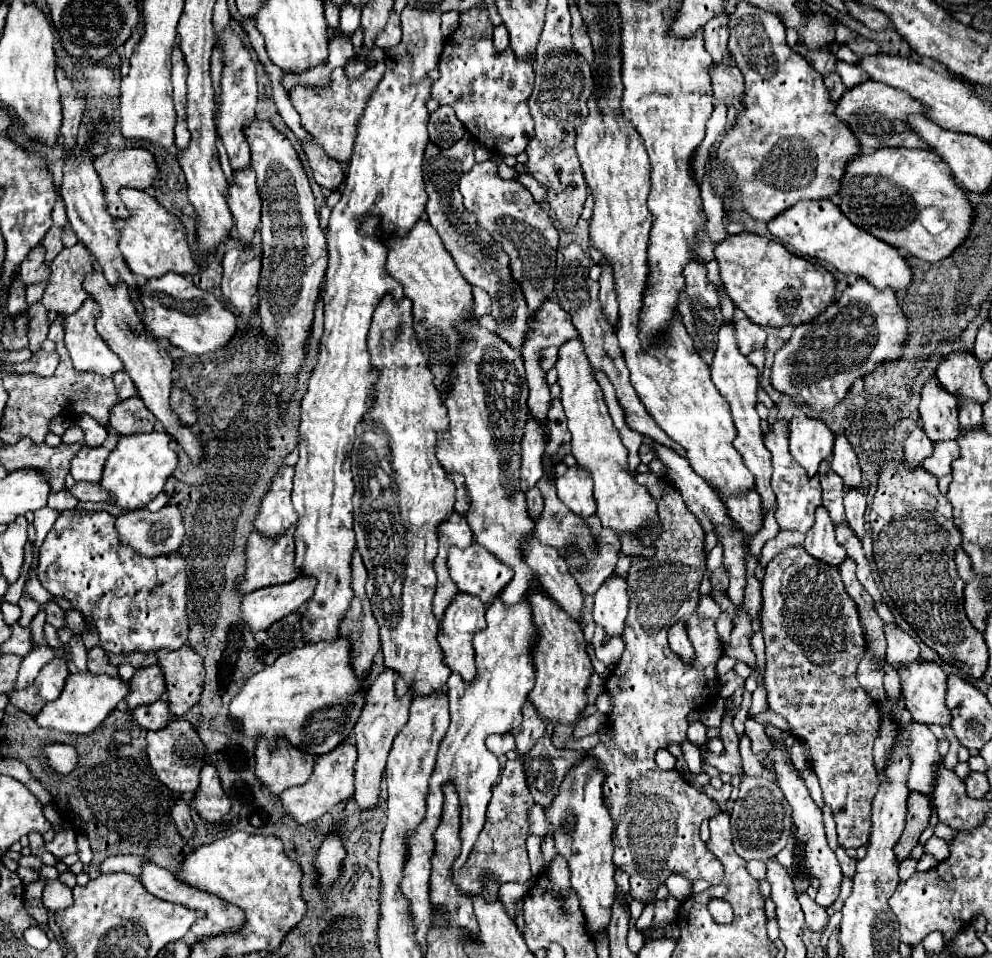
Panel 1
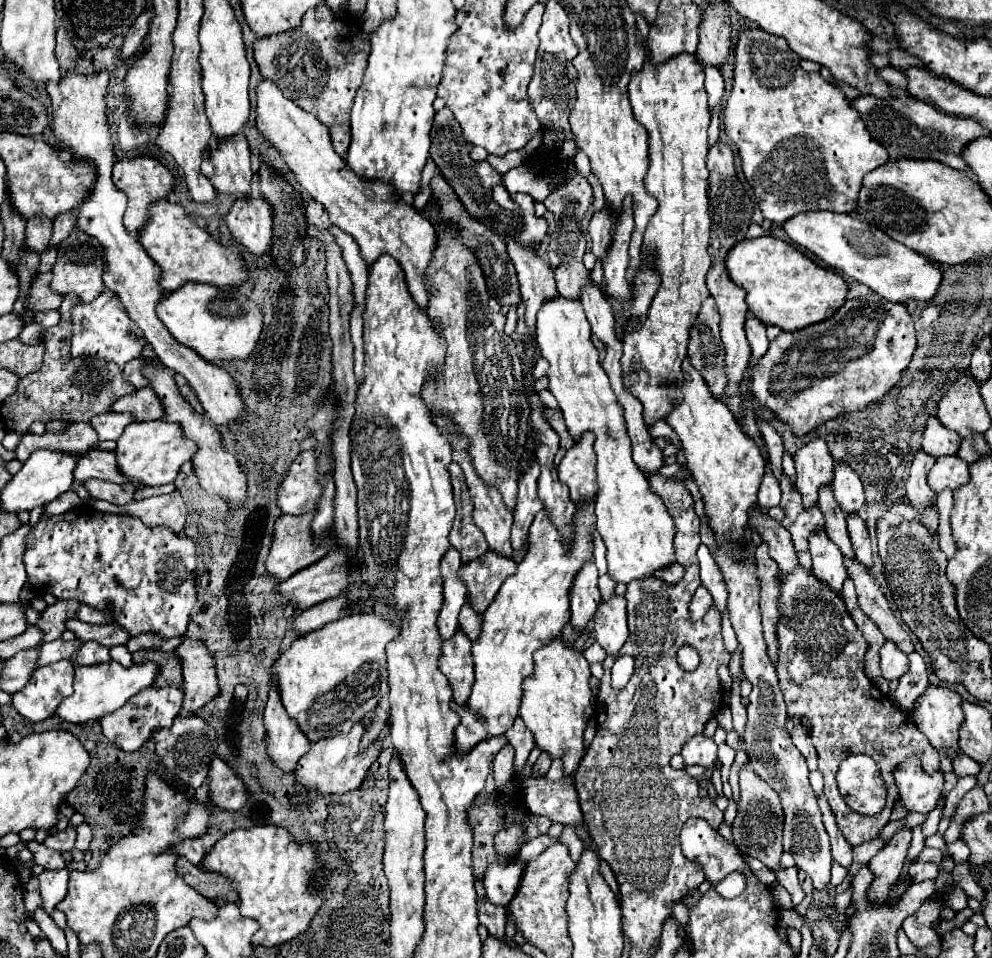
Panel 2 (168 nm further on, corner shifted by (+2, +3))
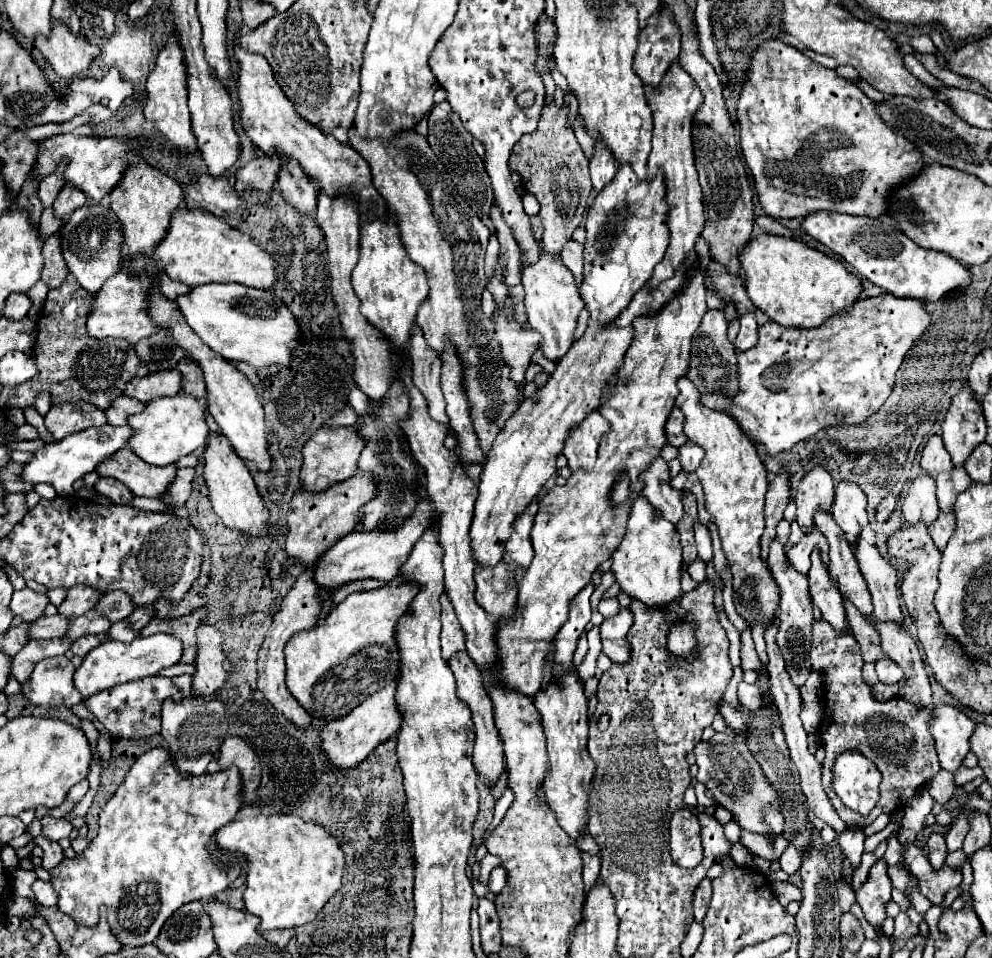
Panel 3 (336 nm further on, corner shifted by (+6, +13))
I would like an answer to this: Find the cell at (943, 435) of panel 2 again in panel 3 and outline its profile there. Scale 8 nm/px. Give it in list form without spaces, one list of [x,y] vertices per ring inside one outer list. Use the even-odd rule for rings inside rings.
[[[933,436],[929,438],[925,450],[923,450],[923,458],[921,458],[921,468],[925,474],[929,476],[937,476],[941,472],[949,472],[953,470],[953,464],[951,464],[951,458],[949,458],[949,452],[945,450],[943,446],[943,440],[939,436]]]

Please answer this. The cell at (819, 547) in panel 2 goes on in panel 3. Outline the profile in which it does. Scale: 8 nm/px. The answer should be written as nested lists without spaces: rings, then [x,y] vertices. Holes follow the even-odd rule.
[[[817,550],[811,554],[811,570],[809,570],[807,578],[809,578],[811,600],[821,610],[823,620],[829,622],[833,626],[833,630],[837,630],[837,634],[849,632],[849,626],[845,624],[847,616],[845,616],[845,608],[843,608],[843,598],[841,598],[839,590],[833,586],[833,580]]]

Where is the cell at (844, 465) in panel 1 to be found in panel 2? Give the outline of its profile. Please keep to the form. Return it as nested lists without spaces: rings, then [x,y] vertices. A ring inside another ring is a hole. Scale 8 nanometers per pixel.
[[[839,462],[835,466],[833,478],[833,492],[837,502],[845,512],[859,512],[865,504],[865,494],[859,476],[849,468],[847,462]]]

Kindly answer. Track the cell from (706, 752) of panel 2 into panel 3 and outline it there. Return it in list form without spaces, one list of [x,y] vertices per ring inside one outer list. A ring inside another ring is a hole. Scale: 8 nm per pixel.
[[[733,732],[715,734],[709,742],[699,742],[695,746],[695,758],[699,766],[697,782],[705,784],[713,794],[713,806],[723,806],[733,814],[733,822],[741,830],[761,834],[767,838],[777,838],[783,834],[783,814],[779,808],[779,794],[769,786],[759,762],[753,758],[751,750]]]

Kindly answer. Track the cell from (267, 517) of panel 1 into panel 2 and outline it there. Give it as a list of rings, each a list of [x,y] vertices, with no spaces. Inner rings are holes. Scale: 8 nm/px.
[[[301,452],[277,492],[277,506],[283,514],[307,514],[315,510],[315,504],[321,496],[321,486],[317,484],[317,470],[315,470],[315,452]]]

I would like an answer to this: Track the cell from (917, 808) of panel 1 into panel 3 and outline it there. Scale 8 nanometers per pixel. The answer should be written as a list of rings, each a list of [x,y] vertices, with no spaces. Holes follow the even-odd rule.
[[[881,858],[879,862],[873,864],[865,886],[857,890],[857,904],[863,908],[865,920],[877,930],[887,918],[885,904],[889,900],[891,900],[891,880],[887,876],[887,864]]]

